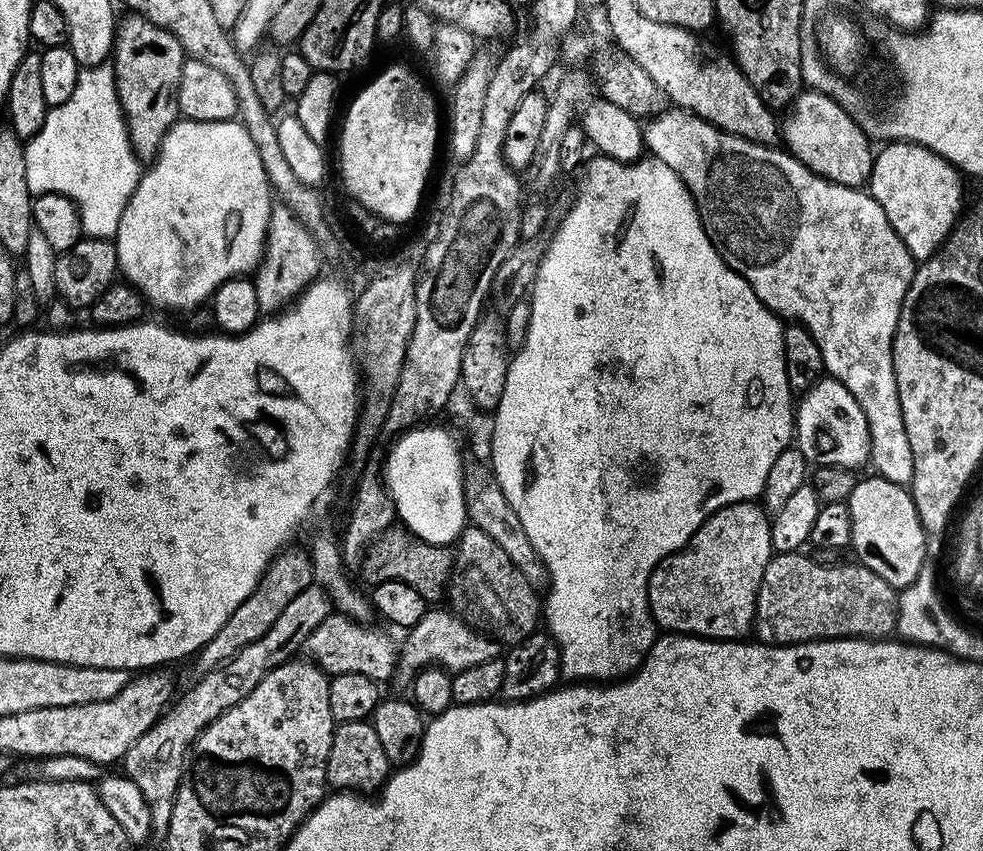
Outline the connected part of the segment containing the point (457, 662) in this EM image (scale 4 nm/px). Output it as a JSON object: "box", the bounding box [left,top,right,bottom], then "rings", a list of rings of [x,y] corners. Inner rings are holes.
{"box":[395,606,501,685],"rings":[[[444,606],[429,607],[428,612],[422,614],[418,626],[407,629],[405,636],[408,637],[405,638],[404,644],[402,640],[398,648],[395,683],[411,685],[423,668],[435,666],[455,674],[462,670],[470,670],[470,666],[479,666],[482,662],[495,660],[501,655],[501,645],[493,640],[487,631],[469,624],[455,611],[440,607]]]}

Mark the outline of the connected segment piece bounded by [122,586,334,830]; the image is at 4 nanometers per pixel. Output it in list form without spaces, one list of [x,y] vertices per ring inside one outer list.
[[[313,586],[302,590],[282,610],[282,615],[258,638],[258,642],[250,642],[234,658],[224,664],[219,664],[214,670],[203,673],[188,690],[188,693],[177,699],[160,716],[156,724],[148,730],[128,750],[122,759],[122,772],[129,780],[138,786],[142,798],[147,802],[152,815],[152,827],[156,830],[167,829],[170,822],[170,810],[174,806],[176,791],[180,785],[180,774],[184,771],[186,757],[196,741],[196,736],[214,718],[218,718],[230,706],[238,706],[270,670],[282,666],[286,661],[293,659],[303,649],[306,638],[314,634],[314,629],[328,616],[333,615],[333,600],[321,587]]]

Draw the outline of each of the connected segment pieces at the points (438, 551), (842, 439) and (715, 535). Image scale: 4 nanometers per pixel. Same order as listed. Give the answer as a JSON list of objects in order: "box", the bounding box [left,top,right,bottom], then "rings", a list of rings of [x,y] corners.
[{"box":[358,526,456,602],"rings":[[[393,526],[369,546],[358,572],[359,575],[364,575],[368,586],[382,582],[406,582],[406,586],[414,586],[414,590],[418,590],[422,598],[429,602],[440,602],[445,599],[455,566],[456,558],[451,547],[431,544],[418,538],[418,534],[414,534],[409,528]]]},{"box":[794,378,872,470],"rings":[[[831,378],[819,379],[799,397],[794,408],[794,444],[816,466],[829,464],[860,470],[872,455],[872,438],[862,406],[842,382]]]},{"box":[648,500,774,641],"rings":[[[743,500],[737,504],[731,504],[720,508],[690,538],[690,542],[675,552],[673,556],[667,556],[662,563],[655,568],[648,579],[648,605],[652,611],[652,619],[655,620],[657,629],[668,634],[683,634],[686,636],[703,636],[705,640],[739,640],[743,641],[747,632],[753,631],[756,622],[756,596],[760,593],[760,583],[766,574],[768,563],[772,561],[774,549],[772,546],[772,521],[763,503],[756,500]]]}]

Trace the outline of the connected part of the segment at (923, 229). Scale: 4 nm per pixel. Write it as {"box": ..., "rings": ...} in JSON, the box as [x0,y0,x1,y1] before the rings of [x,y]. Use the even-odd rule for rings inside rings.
{"box":[872,142,965,262],"rings":[[[888,142],[883,147],[876,152],[876,161],[872,167],[872,197],[878,206],[882,206],[882,210],[886,210],[890,224],[912,257],[918,262],[929,260],[947,240],[965,211],[965,177],[944,156],[939,156],[921,144]]]}

